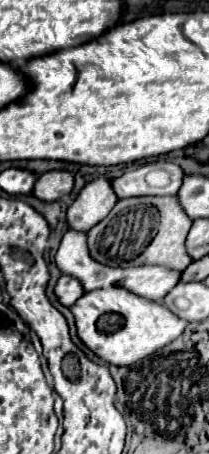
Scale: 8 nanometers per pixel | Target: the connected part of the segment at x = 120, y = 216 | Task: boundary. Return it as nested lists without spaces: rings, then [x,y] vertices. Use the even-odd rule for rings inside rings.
[[[139,196],[131,200],[119,200],[109,212],[109,216],[87,232],[89,254],[105,266],[131,268],[149,264],[181,272],[191,264],[191,258],[185,252],[185,238],[191,224],[193,222],[187,220],[187,216],[183,216],[183,210],[179,208],[179,200],[175,200],[175,196]],[[135,206],[149,208],[143,208],[143,220],[139,228],[133,232],[131,226],[135,218]]]

